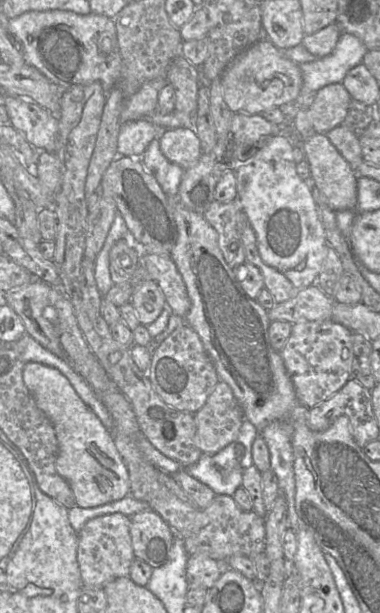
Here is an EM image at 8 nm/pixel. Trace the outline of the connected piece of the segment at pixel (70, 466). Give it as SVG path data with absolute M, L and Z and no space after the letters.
M37 362L26 363L23 380L37 406L54 426L58 441L56 471L69 484L76 505L95 508L130 495L128 470L111 432L79 397L69 380L58 369Z

